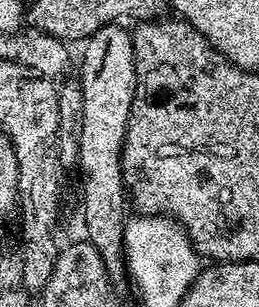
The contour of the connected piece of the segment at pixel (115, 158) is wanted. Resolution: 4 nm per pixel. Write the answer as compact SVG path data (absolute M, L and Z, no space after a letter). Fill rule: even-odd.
M109 23L103 29L99 29L93 34L90 39L84 40L83 47L85 52L81 55L81 76L79 76L79 82L81 85L81 92L86 102L83 104L83 133L79 133L79 160L86 165L86 169L83 170L84 186L80 188L81 199L85 202L85 231L87 234L87 242L91 245L95 245L99 249L99 253L103 257L103 265L107 269L107 273L111 277L117 277L117 275L124 276L126 274L126 261L124 251L124 231L127 220L127 213L125 213L125 203L127 207L127 192L125 189L125 182L121 176L121 150L125 144L125 134L127 133L127 125L129 124L129 114L131 113L131 105L133 104L133 98L135 97L135 89L137 88L137 74L135 73L135 53L133 52L133 37L128 30L124 31L124 26L117 23Z

